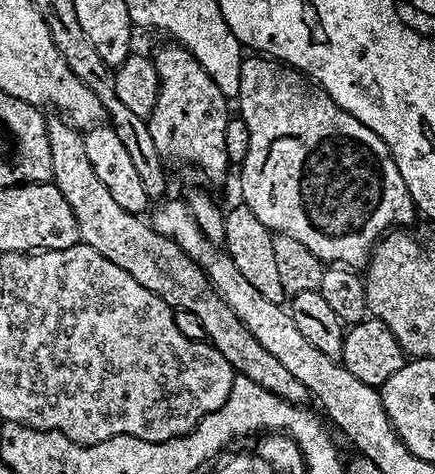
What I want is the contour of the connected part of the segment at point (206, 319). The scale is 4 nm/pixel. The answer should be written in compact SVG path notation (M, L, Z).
M61 116L47 117L48 144L52 147L52 182L64 194L65 200L76 216L79 225L81 245L96 248L104 260L112 260L116 268L124 268L136 284L144 284L148 292L160 296L174 310L193 312L196 320L204 327L205 341L228 360L235 375L260 384L260 388L268 388L276 396L294 406L302 406L311 401L308 388L276 360L260 342L256 340L240 320L232 308L220 296L218 289L210 282L205 269L199 266L176 244L172 238L154 230L145 217L124 212L120 204L116 204L112 192L104 188L100 176L92 172L92 164L88 164L88 152L84 152L84 137L75 127Z

